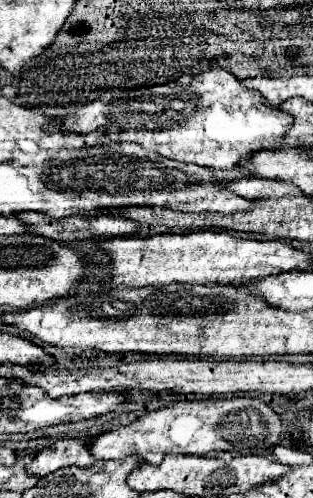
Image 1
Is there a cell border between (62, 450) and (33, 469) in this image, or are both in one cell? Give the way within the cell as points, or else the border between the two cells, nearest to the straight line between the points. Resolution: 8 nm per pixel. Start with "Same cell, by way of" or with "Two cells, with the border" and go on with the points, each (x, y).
Same cell, by way of (47, 459)

